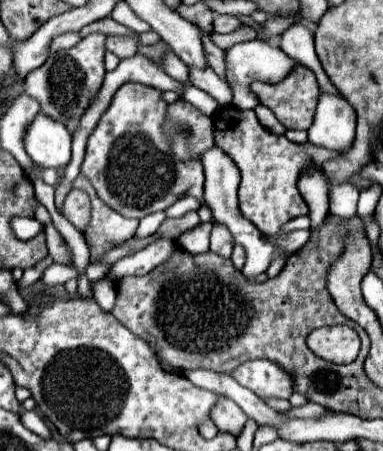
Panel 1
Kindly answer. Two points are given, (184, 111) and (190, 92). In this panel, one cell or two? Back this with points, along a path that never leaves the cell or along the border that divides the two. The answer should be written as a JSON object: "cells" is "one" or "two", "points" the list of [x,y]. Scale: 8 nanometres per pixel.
{"cells":"two","points":[[182,97],[184,100],[186,100],[186,102],[190,102],[192,106],[195,106],[202,114],[214,118]]}

